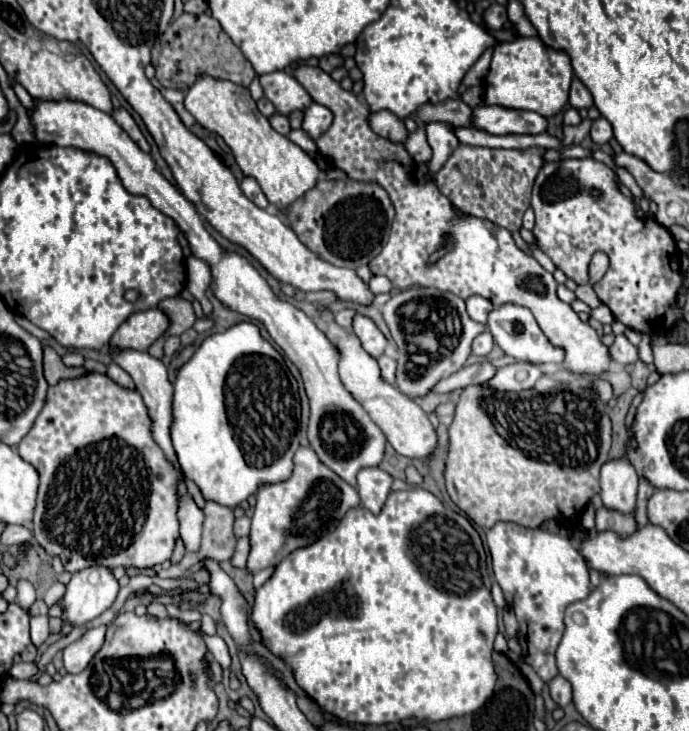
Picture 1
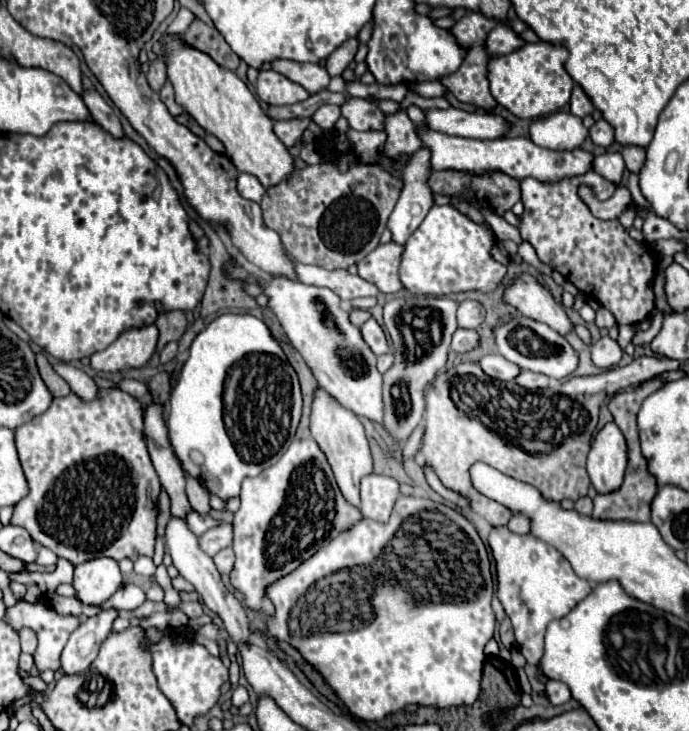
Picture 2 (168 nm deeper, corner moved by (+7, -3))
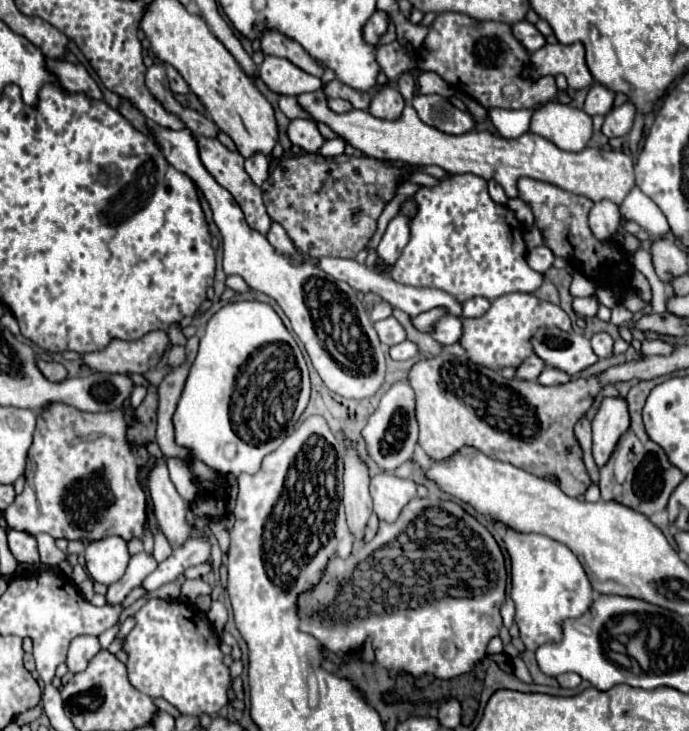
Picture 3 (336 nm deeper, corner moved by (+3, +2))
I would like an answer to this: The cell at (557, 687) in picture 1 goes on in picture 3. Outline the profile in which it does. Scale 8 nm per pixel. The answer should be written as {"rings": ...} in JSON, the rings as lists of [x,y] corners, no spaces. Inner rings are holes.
{"rings":[[[567,672],[567,674],[557,676],[557,682],[559,682],[561,688],[577,688],[581,684],[581,678],[577,674],[573,674],[573,672]]]}

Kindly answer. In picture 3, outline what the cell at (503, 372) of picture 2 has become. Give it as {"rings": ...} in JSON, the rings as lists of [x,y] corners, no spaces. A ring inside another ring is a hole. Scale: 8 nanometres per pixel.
{"rings":[[[529,356],[529,358],[525,358],[525,362],[521,362],[521,366],[515,368],[515,374],[521,380],[535,380],[543,368],[545,368],[545,364],[541,358]]]}

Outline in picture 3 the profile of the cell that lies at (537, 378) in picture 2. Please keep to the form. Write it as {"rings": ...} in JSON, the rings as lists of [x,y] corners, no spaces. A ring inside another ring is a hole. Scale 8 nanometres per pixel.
{"rings":[[[545,368],[545,370],[539,374],[539,378],[537,378],[537,382],[539,382],[539,384],[543,384],[543,386],[563,384],[563,382],[569,382],[569,380],[571,380],[571,376],[569,376],[569,374],[561,372],[561,370],[555,370],[555,368]]]}

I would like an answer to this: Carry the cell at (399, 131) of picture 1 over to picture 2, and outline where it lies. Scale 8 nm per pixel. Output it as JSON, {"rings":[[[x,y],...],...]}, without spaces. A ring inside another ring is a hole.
{"rings":[[[347,95],[345,103],[341,105],[341,115],[349,121],[349,127],[353,127],[357,131],[383,129],[381,127],[383,111],[375,103],[367,101],[367,99]]]}

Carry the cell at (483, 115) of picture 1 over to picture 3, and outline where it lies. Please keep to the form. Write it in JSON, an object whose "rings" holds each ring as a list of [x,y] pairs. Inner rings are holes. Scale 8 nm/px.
{"rings":[[[417,94],[411,104],[425,124],[429,124],[445,134],[465,134],[475,128],[473,114],[455,108],[443,96]]]}

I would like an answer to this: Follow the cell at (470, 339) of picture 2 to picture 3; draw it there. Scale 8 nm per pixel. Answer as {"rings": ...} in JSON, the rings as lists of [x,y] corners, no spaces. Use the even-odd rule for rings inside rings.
{"rings":[[[445,316],[435,324],[433,338],[443,346],[451,346],[461,338],[461,330],[463,330],[463,322],[457,316]]]}

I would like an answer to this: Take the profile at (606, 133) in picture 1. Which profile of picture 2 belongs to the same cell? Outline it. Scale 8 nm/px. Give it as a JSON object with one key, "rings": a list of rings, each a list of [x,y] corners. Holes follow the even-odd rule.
{"rings":[[[599,119],[591,129],[589,129],[589,135],[593,139],[595,145],[601,145],[601,147],[609,147],[613,141],[615,141],[615,131],[613,127],[605,121],[605,119]]]}

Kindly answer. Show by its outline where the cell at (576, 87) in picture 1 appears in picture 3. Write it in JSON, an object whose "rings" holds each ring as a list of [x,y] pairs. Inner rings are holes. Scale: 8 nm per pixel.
{"rings":[[[591,84],[585,104],[583,104],[583,112],[587,112],[589,116],[595,116],[595,114],[605,116],[613,106],[613,98],[615,98],[615,94],[611,90],[607,90],[605,86]]]}

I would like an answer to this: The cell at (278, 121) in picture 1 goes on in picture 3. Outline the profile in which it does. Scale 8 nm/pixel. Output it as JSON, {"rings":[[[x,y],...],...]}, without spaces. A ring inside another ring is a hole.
{"rings":[[[301,118],[291,120],[291,124],[287,128],[287,136],[295,146],[299,146],[301,150],[305,150],[309,154],[317,152],[325,142],[325,138],[319,134],[315,122],[301,120]]]}

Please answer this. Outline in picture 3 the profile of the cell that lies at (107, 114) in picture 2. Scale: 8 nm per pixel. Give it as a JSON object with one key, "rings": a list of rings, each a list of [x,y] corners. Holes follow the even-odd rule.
{"rings":[[[47,60],[47,66],[53,74],[59,76],[61,86],[65,86],[73,94],[85,94],[93,100],[103,100],[103,92],[97,82],[89,76],[85,66],[71,64],[67,60]]]}

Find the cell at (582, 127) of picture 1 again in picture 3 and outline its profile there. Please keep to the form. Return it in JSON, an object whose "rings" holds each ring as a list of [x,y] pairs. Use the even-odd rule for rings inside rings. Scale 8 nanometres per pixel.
{"rings":[[[323,90],[297,96],[299,104],[313,116],[313,120],[329,124],[345,142],[353,144],[365,156],[377,160],[401,160],[409,166],[441,166],[451,174],[477,174],[485,180],[497,180],[503,186],[507,198],[517,198],[517,180],[523,176],[555,184],[563,190],[589,196],[593,202],[603,198],[621,204],[627,192],[635,186],[633,160],[623,150],[585,148],[581,152],[559,150],[549,140],[525,132],[519,138],[501,138],[491,132],[467,132],[461,136],[441,134],[421,122],[411,104],[405,106],[399,120],[379,120],[363,110],[351,110],[347,114],[333,114],[327,108],[327,96]]]}

